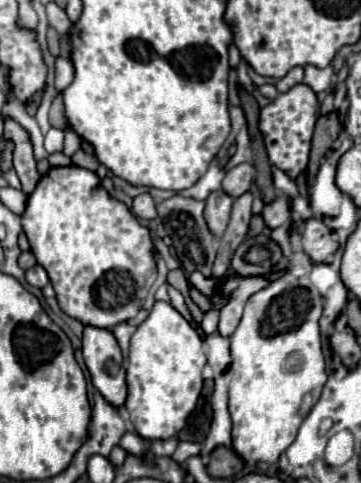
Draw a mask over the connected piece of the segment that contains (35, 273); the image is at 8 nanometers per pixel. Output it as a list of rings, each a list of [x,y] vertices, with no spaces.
[[[34,266],[30,270],[26,270],[26,280],[30,286],[36,286],[36,288],[44,288],[48,284],[48,274],[42,266]]]

